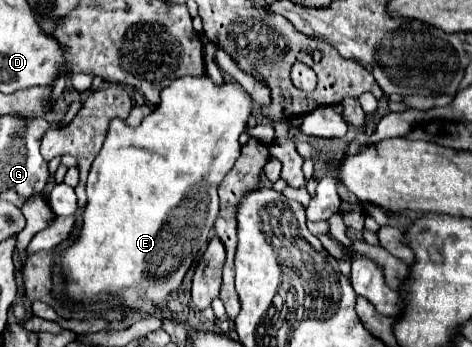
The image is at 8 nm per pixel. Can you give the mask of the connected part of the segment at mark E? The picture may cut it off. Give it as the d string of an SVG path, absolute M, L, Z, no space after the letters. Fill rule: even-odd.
M205 75L205 77L181 77L175 79L169 87L165 87L161 91L161 103L159 107L143 119L143 123L139 127L129 127L125 121L121 119L113 119L109 125L109 133L107 139L103 143L103 149L99 151L99 155L95 157L91 171L89 171L89 179L87 179L87 207L83 209L83 227L79 231L79 237L62 250L59 261L65 262L64 273L66 279L75 281L79 285L79 293L77 299L85 305L93 305L93 303L105 303L109 307L123 307L125 311L135 311L135 313L145 313L145 315L159 315L161 309L165 307L169 295L179 289L179 285L183 283L185 273L189 271L189 267L193 265L193 259L197 257L199 249L203 245L207 245L207 241L213 235L213 225L215 219L219 217L219 195L217 195L217 187L223 181L223 177L227 175L227 171L233 167L233 163L237 161L239 153L241 153L241 145L239 145L239 135L243 133L245 125L247 125L247 117L251 113L251 99L247 97L247 91L243 91L239 85L233 83L225 83L223 87L215 87L213 81Z

